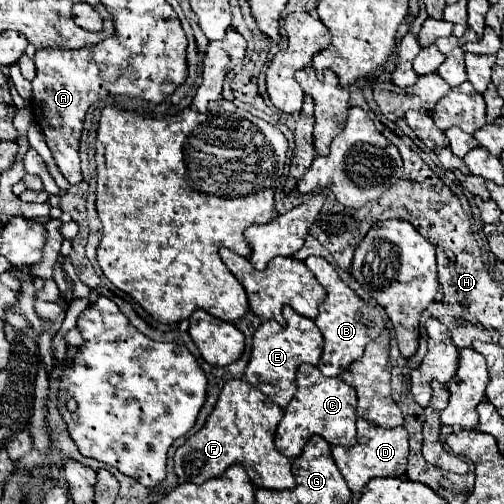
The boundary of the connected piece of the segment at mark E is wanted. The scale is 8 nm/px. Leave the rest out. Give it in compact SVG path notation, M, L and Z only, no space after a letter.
M284 307L286 327L280 327L276 321L262 323L252 341L252 355L244 371L244 379L268 395L276 405L286 407L296 393L296 369L300 363L316 365L322 355L322 333L312 319L298 315L292 307Z

